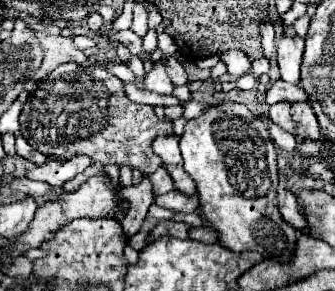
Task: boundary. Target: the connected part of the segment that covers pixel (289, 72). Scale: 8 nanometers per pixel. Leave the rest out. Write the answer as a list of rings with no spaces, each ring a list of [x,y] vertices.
[[[278,39],[278,67],[284,81],[300,85],[300,67],[302,67],[304,39]]]

